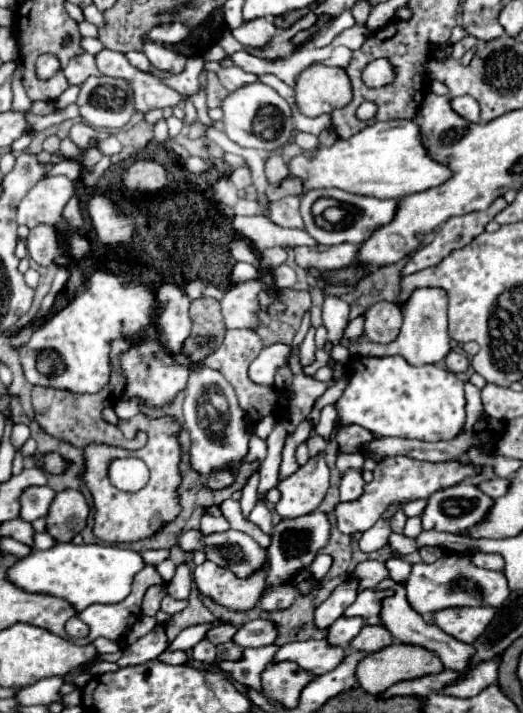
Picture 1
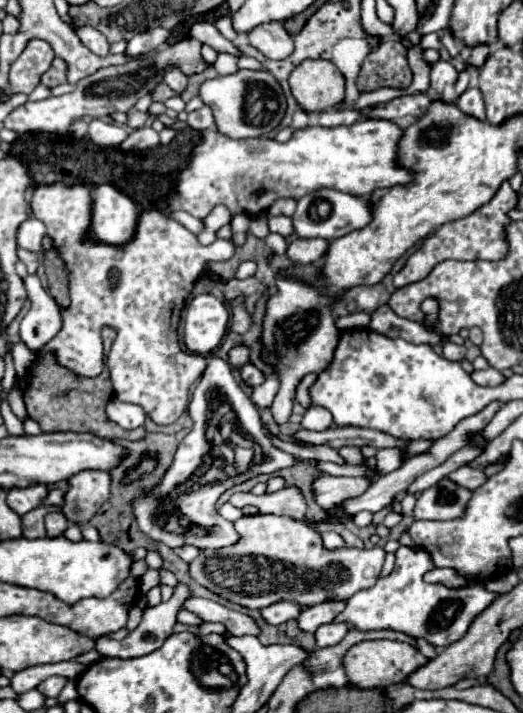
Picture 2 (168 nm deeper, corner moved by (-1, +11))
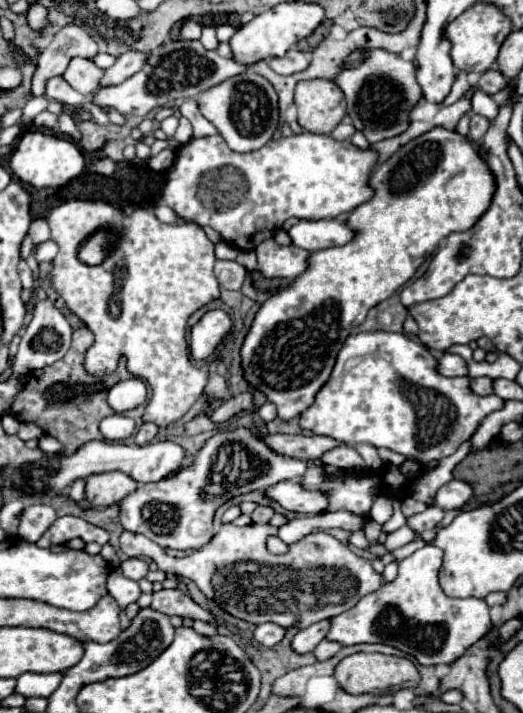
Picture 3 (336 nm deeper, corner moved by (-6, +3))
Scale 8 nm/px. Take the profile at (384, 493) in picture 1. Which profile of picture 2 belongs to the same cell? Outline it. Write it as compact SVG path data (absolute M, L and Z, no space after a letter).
M322 476L314 482L314 492L316 492L316 502L328 510L334 512L334 516L342 522L352 520L348 514L344 514L340 508L346 500L362 496L372 482L368 478L336 478L336 476Z

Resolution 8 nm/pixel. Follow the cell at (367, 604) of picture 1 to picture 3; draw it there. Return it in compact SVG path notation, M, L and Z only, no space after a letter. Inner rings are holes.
M427 544L427 546L419 548L417 552L413 552L409 558L399 562L399 574L393 582L385 582L377 592L363 596L351 610L331 618L331 628L327 632L327 640L339 642L341 646L363 644L363 642L389 644L389 646L399 648L405 654L417 658L417 662L423 666L451 664L457 658L461 658L475 642L479 642L481 638L485 638L491 632L493 624L489 620L489 606L485 604L485 600L481 600L481 598L451 598L443 592L439 578L437 578L441 562L443 562L443 550L433 546L433 544ZM395 606L397 606L401 618L405 620L401 624L397 638L395 638Z

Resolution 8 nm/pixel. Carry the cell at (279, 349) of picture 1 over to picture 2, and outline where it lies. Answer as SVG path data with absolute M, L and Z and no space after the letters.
M248 362L244 368L242 368L242 382L246 382L248 386L258 386L262 384L266 378L264 378L264 372L258 370L252 362Z

